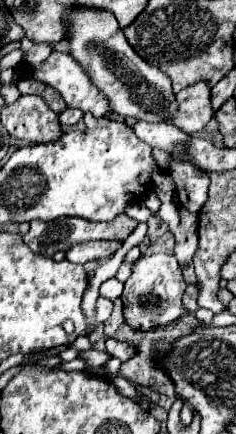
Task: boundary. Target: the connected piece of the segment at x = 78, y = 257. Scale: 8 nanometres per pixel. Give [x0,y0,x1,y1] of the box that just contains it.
[64,240,122,264]

